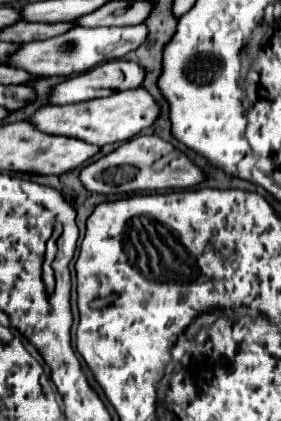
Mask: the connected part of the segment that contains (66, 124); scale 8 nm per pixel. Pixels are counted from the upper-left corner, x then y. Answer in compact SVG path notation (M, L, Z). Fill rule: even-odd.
M140 87L140 89L120 91L120 93L114 93L114 95L104 97L104 99L92 99L92 101L72 103L72 105L42 107L32 115L30 121L50 135L76 137L76 139L82 139L86 143L94 143L94 145L102 147L106 143L132 139L142 129L154 125L158 115L160 115L160 105L144 87Z

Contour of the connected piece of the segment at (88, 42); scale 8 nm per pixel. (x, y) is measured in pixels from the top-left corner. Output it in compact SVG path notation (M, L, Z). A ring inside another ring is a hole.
M132 25L132 27L74 27L64 35L44 39L44 41L32 41L22 45L18 53L12 55L10 65L22 67L28 73L36 77L48 77L48 75L72 75L72 73L84 73L100 63L120 59L126 53L134 51L144 43L148 37L148 27L144 25Z

